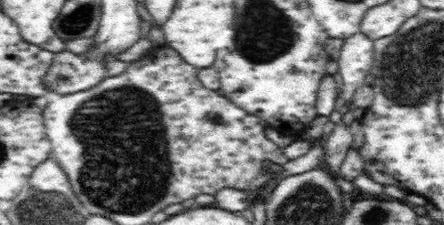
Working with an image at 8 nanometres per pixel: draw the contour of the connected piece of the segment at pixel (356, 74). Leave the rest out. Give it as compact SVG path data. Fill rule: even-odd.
M355 33L344 41L338 59L343 95L347 103L354 97L355 90L367 83L367 75L373 67L374 41L364 33Z

